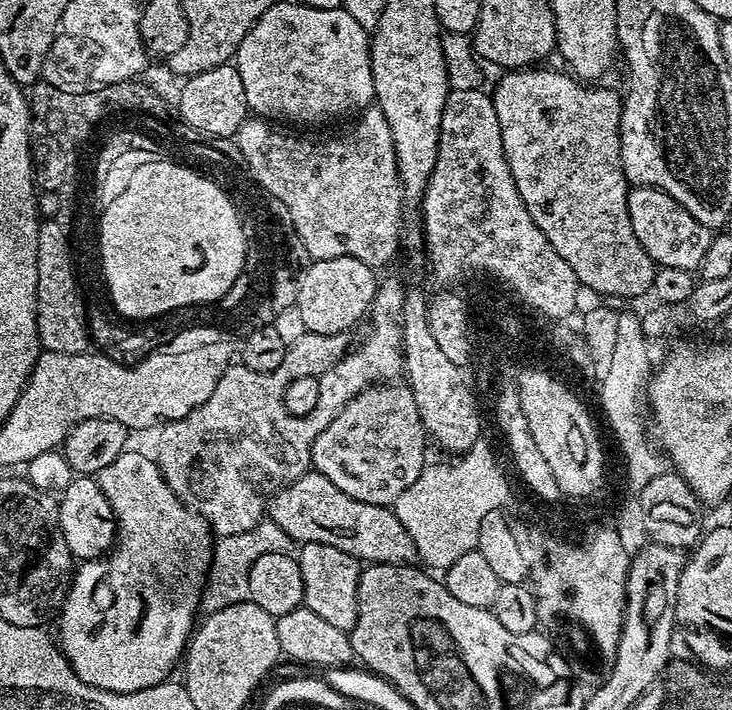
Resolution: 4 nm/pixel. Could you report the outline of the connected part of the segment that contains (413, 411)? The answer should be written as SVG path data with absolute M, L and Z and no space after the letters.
M380 382L362 390L314 438L312 468L358 502L392 506L423 472L424 438L426 431L411 389L400 382Z

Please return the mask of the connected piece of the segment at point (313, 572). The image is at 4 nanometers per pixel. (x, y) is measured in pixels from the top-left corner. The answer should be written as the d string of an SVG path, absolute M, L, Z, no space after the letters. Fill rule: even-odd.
M326 542L300 544L298 559L302 570L303 607L314 610L318 618L338 626L338 630L351 633L353 626L358 622L358 584L362 571L361 561L346 554L346 550L338 550L338 546L330 546Z

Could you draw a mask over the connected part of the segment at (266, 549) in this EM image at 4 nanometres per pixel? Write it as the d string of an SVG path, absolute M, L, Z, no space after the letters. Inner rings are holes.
M270 518L258 522L250 530L242 534L230 534L219 537L215 541L212 562L208 567L207 577L200 593L199 611L204 616L218 614L218 610L226 610L226 606L238 606L248 600L250 594L250 566L262 558L262 554L286 554L291 557L297 551L297 541L282 530Z

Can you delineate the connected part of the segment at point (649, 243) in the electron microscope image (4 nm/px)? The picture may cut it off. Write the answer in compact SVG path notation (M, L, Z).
M632 186L628 189L628 209L630 210L630 226L634 226L634 234L638 234L638 242L642 242L642 250L650 254L650 258L660 268L677 268L692 272L699 269L706 258L706 250L710 250L713 229L702 226L694 214L690 214L683 206L678 206L670 194L657 188L641 188Z

